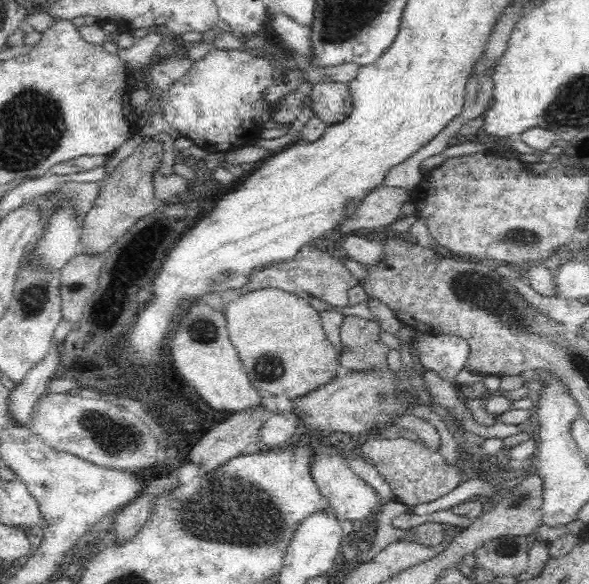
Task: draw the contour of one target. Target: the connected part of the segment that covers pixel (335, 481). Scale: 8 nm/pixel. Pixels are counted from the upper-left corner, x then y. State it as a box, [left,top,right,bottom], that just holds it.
[314,456,384,522]

